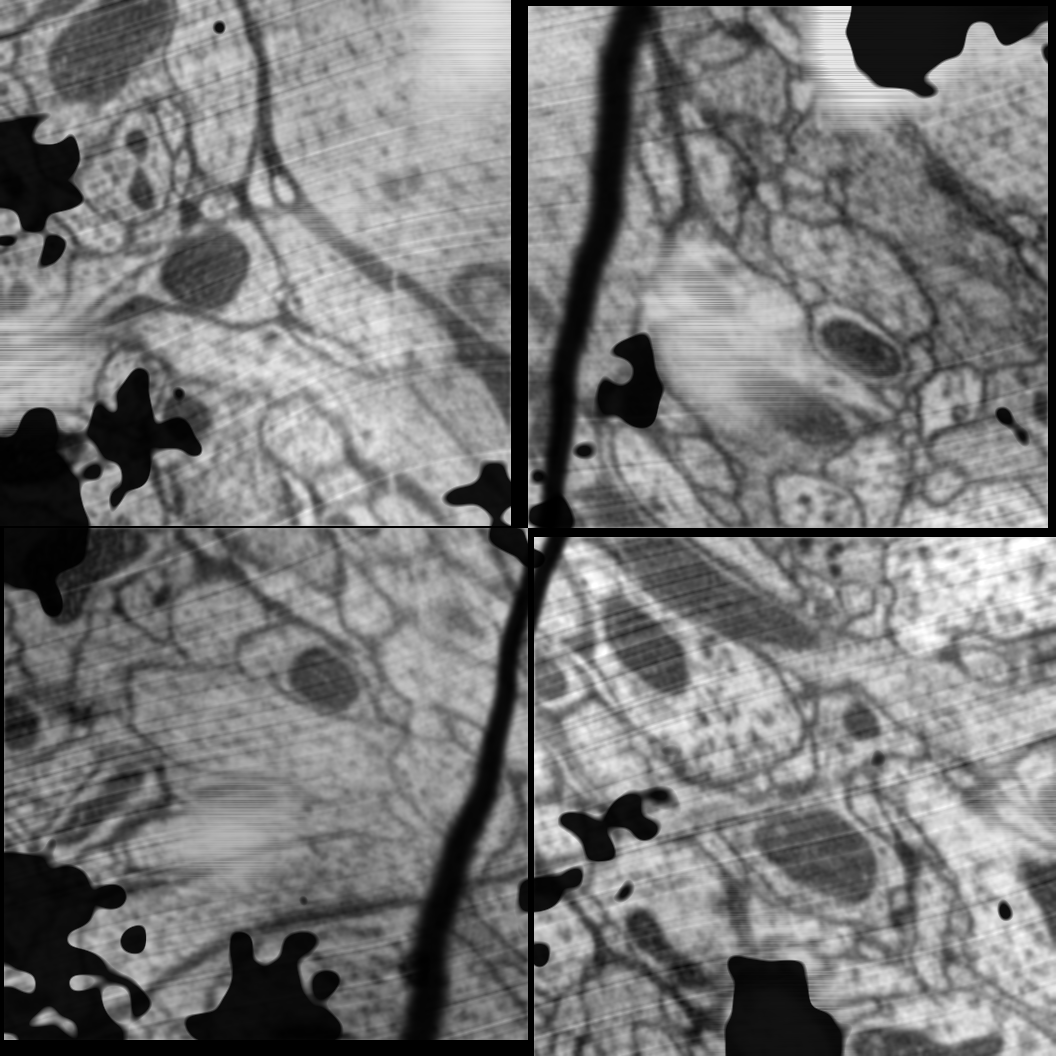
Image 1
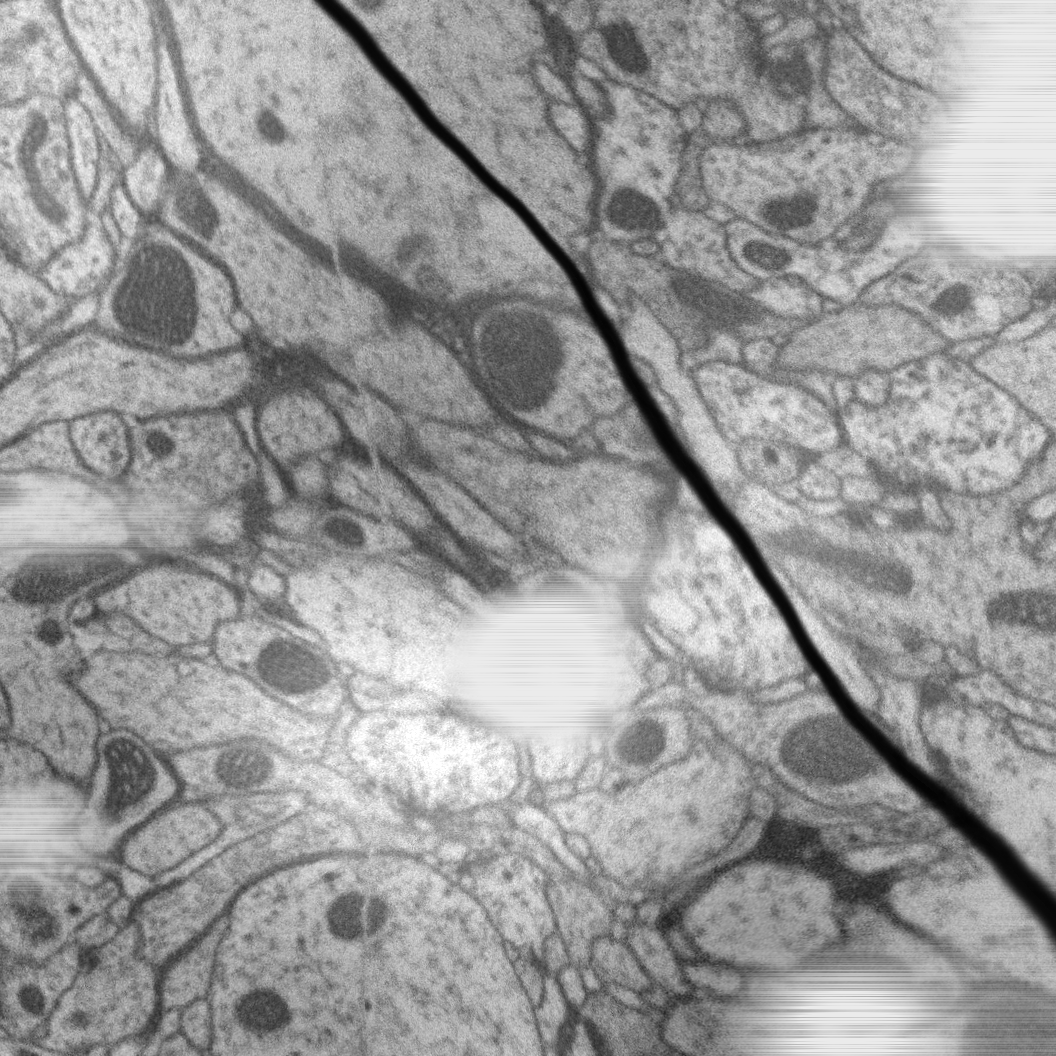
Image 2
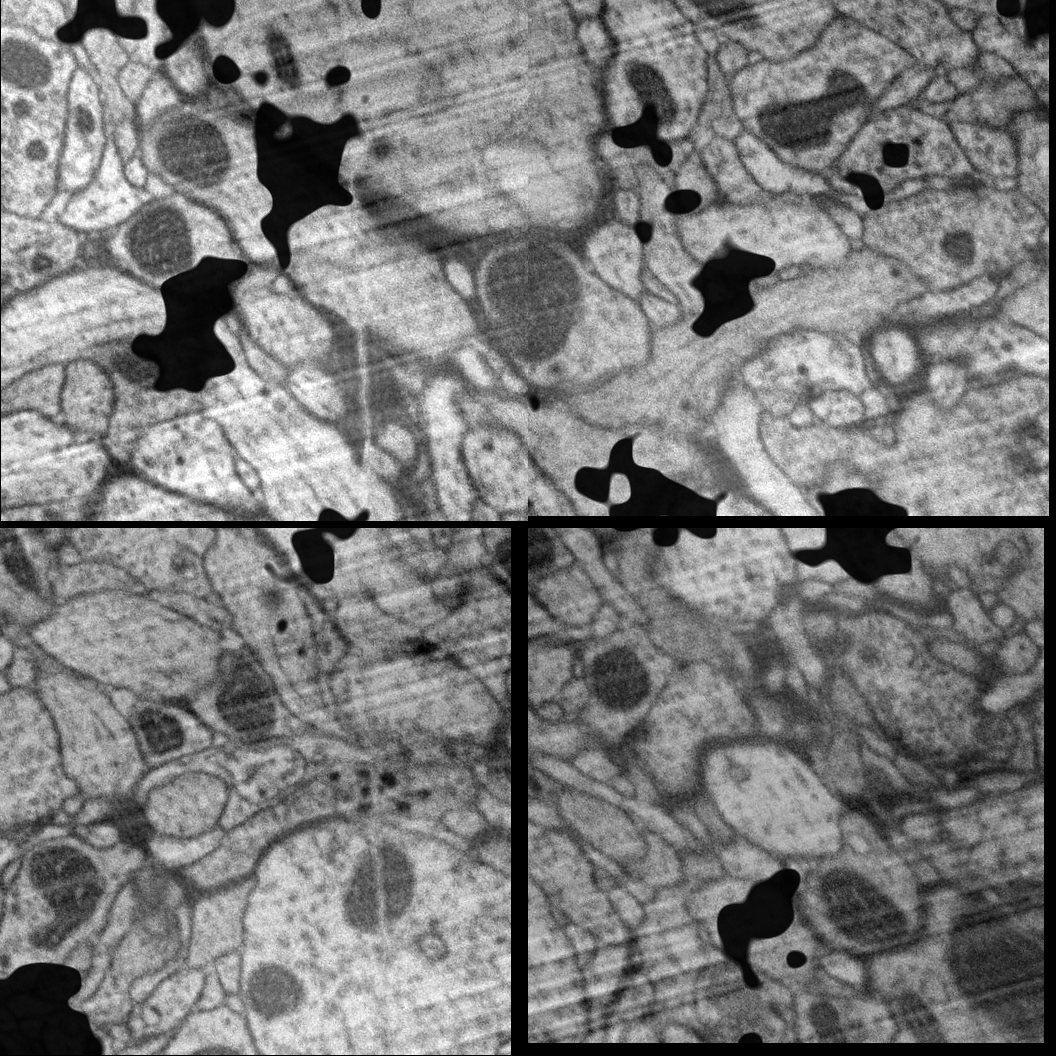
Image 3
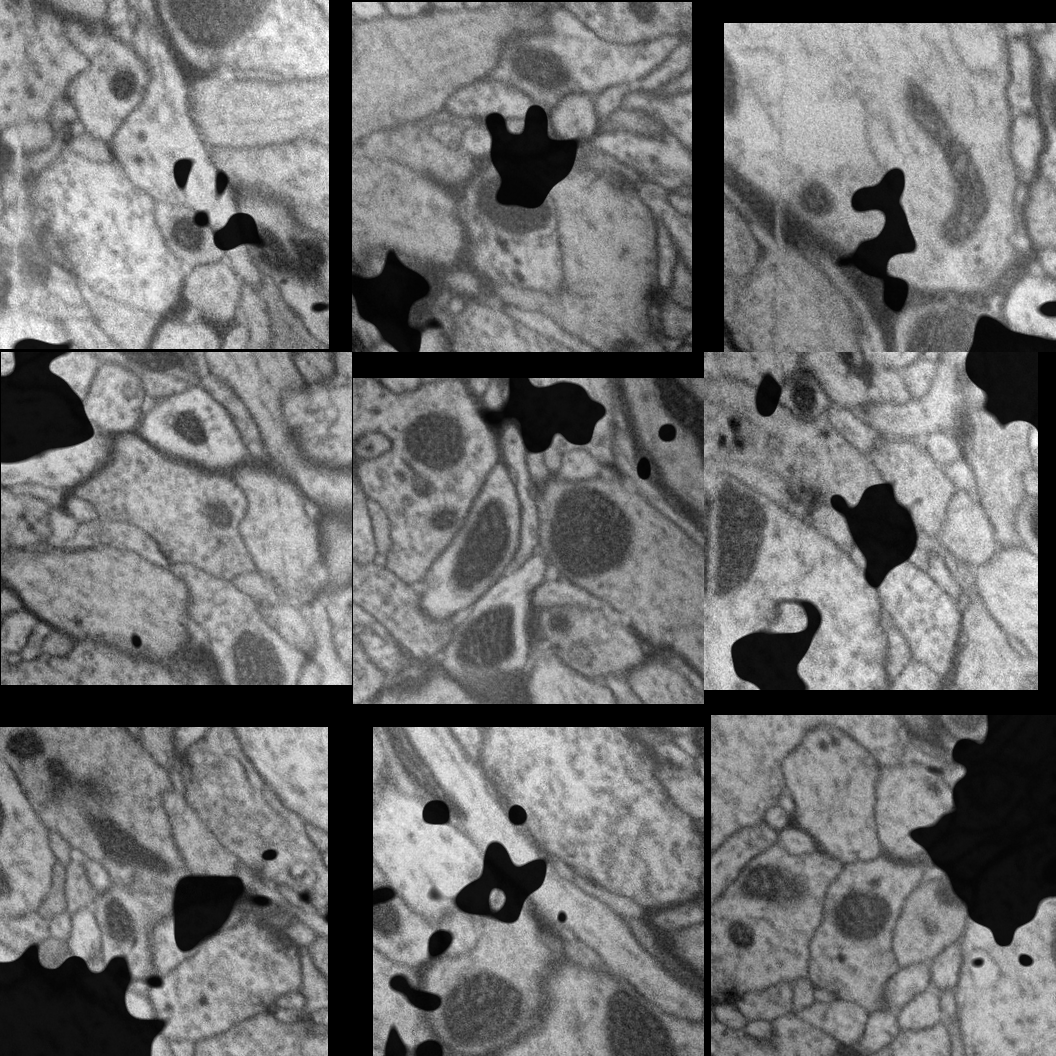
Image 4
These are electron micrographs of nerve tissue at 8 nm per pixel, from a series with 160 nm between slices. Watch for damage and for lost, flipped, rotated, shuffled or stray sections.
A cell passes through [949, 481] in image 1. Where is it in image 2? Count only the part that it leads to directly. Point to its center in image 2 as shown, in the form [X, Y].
[873, 388]

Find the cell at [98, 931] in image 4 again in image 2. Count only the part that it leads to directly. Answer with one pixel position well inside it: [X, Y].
[840, 275]

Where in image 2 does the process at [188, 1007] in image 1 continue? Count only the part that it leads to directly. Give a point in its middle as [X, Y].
[187, 979]

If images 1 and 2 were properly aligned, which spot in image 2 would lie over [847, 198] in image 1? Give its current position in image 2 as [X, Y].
[768, 126]

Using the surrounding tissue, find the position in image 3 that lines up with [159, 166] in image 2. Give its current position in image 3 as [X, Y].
[167, 123]

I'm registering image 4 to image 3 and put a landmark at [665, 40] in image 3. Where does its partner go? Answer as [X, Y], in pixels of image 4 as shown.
[12, 836]

